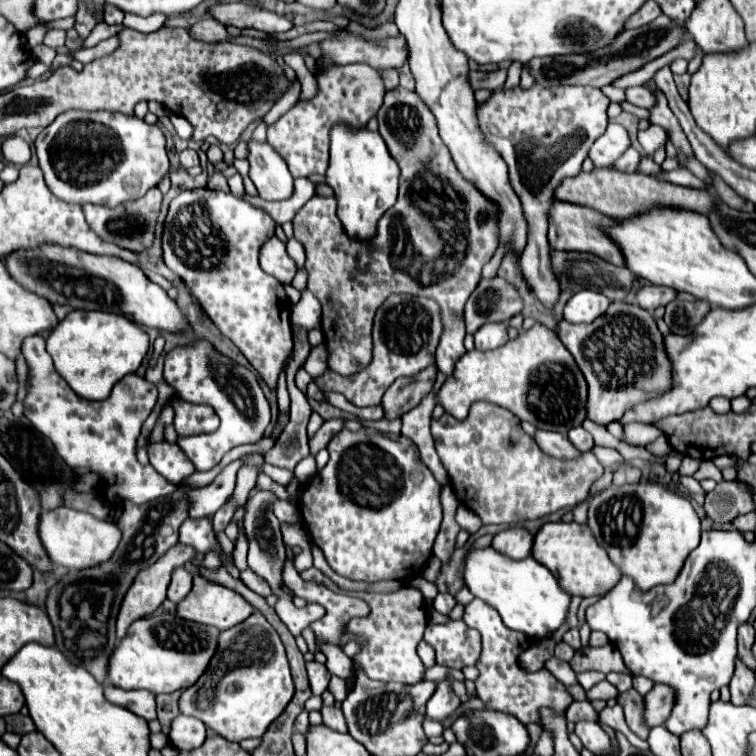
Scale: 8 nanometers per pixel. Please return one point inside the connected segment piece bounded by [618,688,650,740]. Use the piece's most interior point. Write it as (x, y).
(633, 703)

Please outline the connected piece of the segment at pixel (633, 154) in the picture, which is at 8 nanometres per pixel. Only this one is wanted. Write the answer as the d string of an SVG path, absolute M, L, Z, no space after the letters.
M628 148L624 152L624 156L620 156L614 164L614 168L622 170L622 172L636 172L638 170L638 164L640 164L640 154L634 150L634 148Z

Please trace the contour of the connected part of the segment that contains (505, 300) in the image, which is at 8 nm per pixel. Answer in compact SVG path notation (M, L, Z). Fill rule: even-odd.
M498 276L492 280L480 280L478 288L466 302L466 332L474 334L486 322L506 322L520 314L520 310L522 300L512 284Z

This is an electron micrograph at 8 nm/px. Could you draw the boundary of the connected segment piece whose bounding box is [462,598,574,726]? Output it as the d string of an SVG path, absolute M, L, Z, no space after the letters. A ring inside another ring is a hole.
M474 598L466 610L464 610L464 618L462 618L468 628L474 628L480 632L480 640L482 640L482 652L480 658L476 662L478 668L478 678L476 678L476 692L478 696L486 702L486 706L490 710L498 710L498 712L506 712L514 718L518 718L522 724L540 724L540 708L552 708L554 712L566 712L568 706L574 702L574 698L570 696L568 688L558 682L546 668L538 670L538 672L528 672L518 664L518 656L534 644L534 640L530 636L524 636L522 632L512 632L506 624L502 624L500 614L488 606L484 600Z

